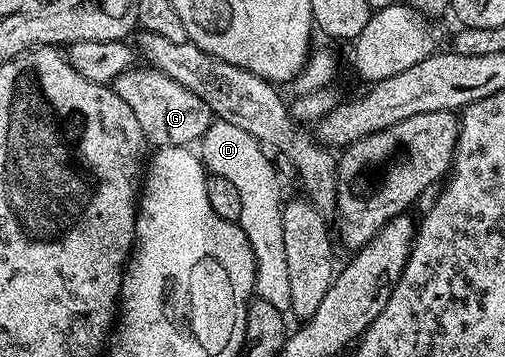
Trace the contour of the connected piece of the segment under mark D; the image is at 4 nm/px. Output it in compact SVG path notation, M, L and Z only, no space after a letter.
M215 119L200 140L199 147L207 171L232 183L241 197L241 215L237 225L254 251L256 296L278 309L288 310L291 300L286 270L283 201L275 169L262 150L262 144L241 127Z

